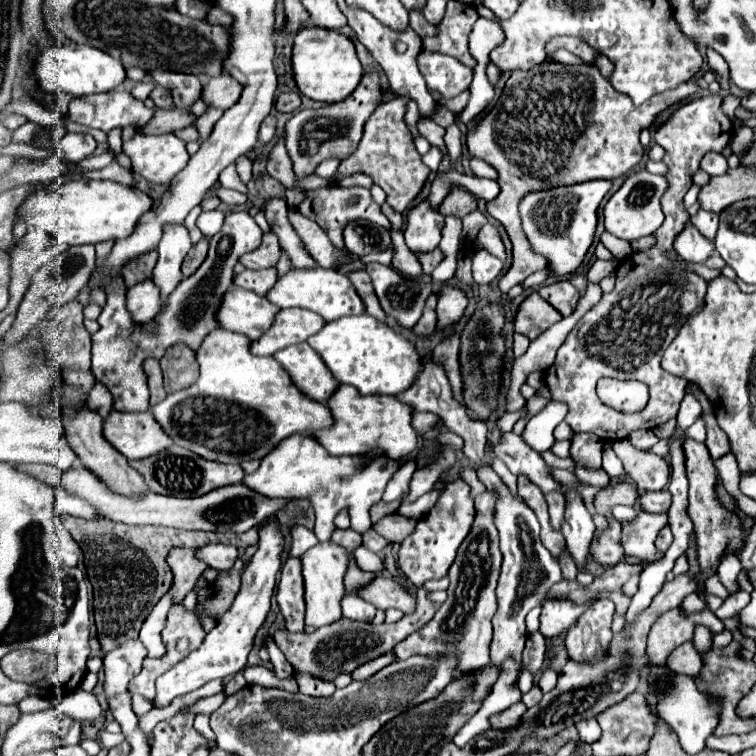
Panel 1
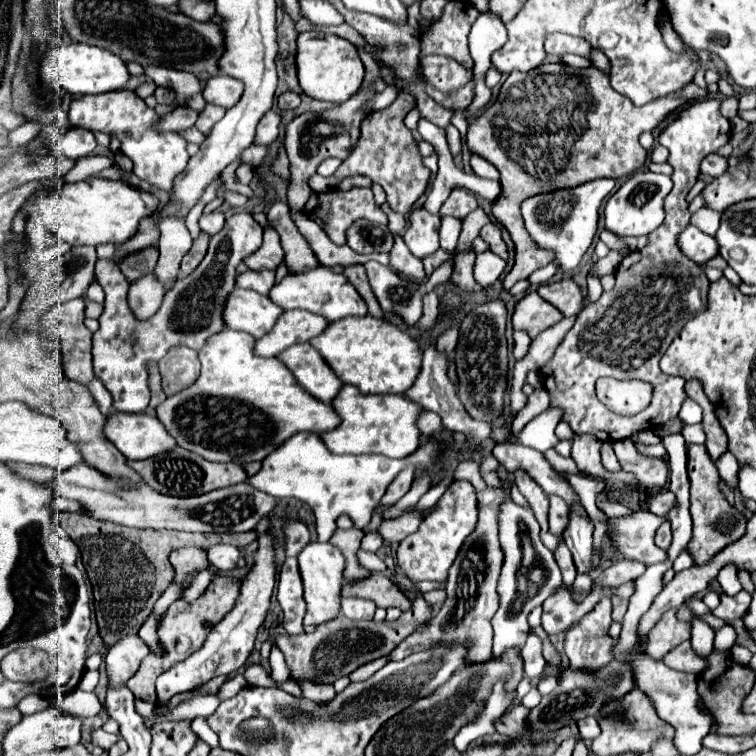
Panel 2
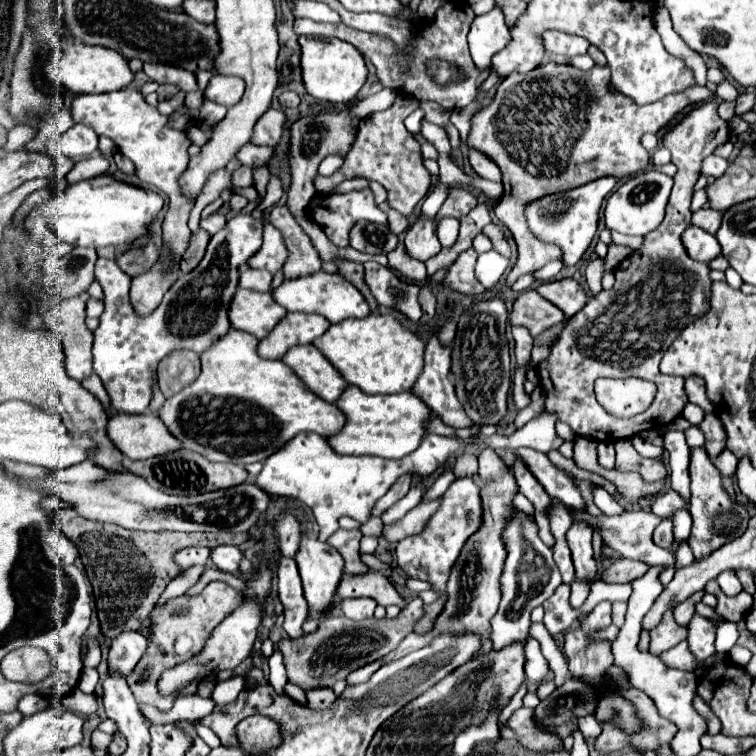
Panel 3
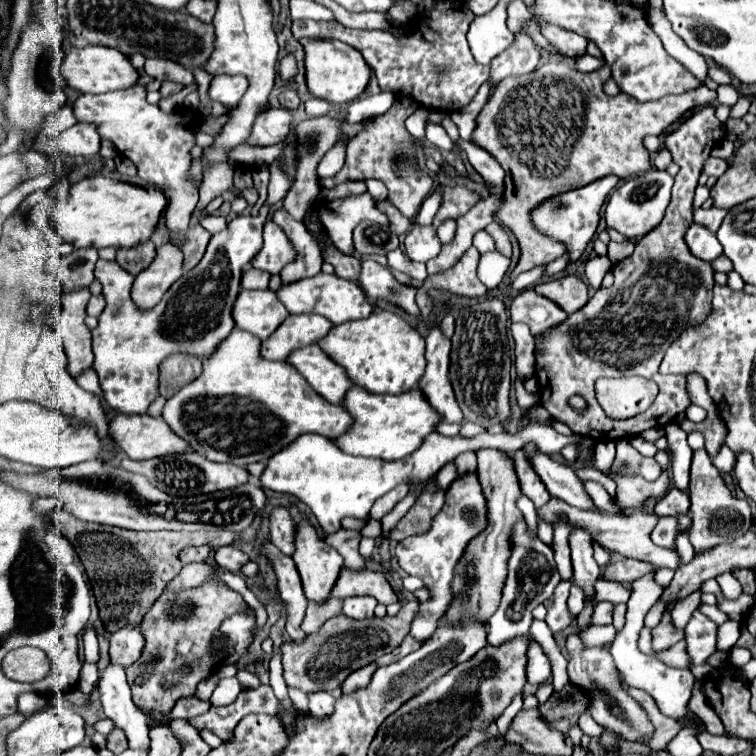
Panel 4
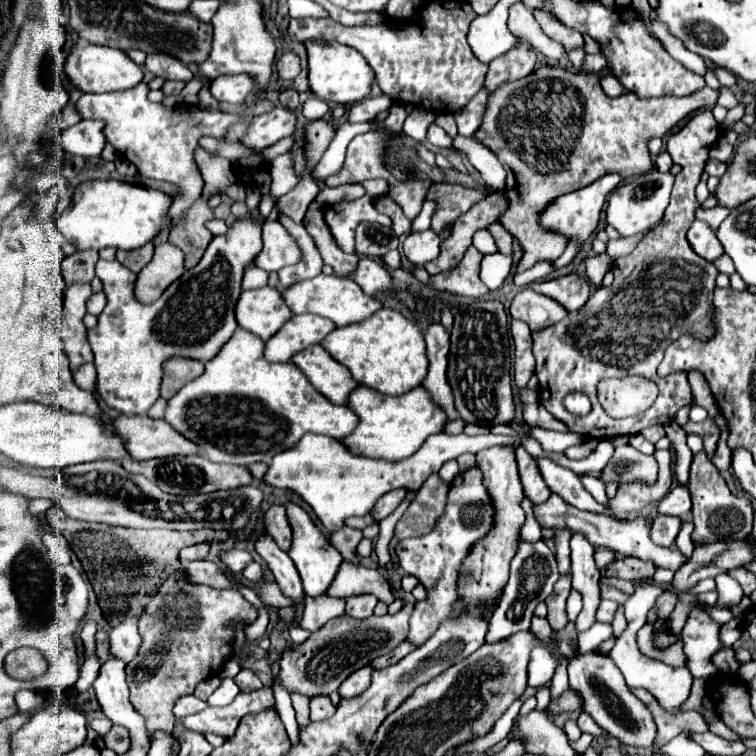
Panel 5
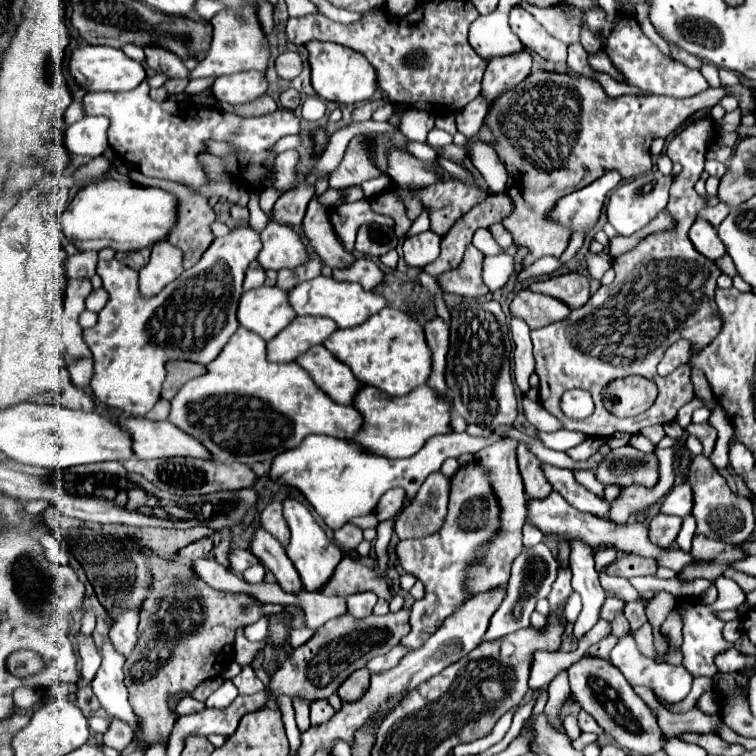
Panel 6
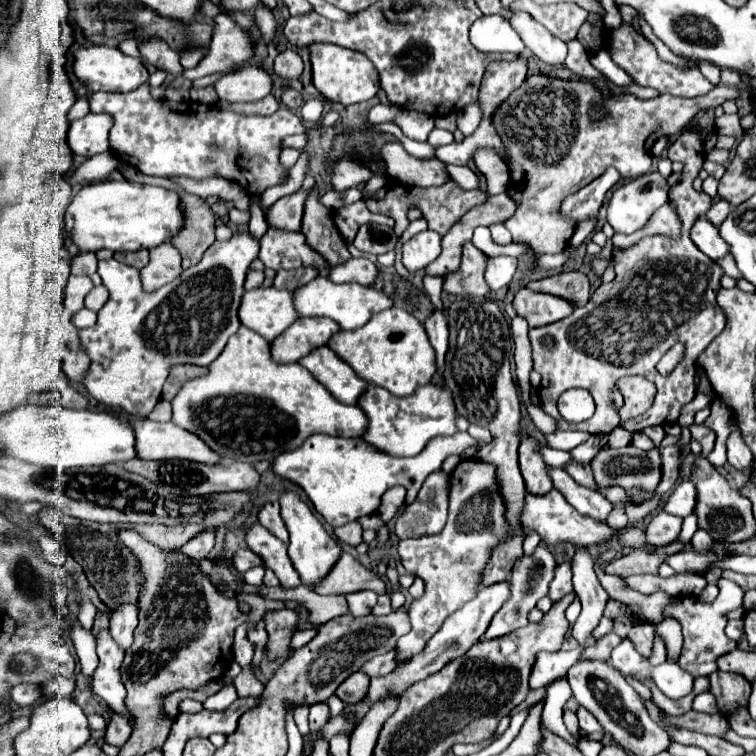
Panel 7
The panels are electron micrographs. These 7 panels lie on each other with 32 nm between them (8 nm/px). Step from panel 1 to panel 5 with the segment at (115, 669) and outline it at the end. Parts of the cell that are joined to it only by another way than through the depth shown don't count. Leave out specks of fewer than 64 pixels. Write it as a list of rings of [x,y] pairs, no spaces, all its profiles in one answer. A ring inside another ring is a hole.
[[[122,616],[120,624],[110,632],[110,652],[112,656],[124,660],[132,660],[136,656],[136,648],[140,648],[142,638],[138,634],[138,620],[130,616]]]

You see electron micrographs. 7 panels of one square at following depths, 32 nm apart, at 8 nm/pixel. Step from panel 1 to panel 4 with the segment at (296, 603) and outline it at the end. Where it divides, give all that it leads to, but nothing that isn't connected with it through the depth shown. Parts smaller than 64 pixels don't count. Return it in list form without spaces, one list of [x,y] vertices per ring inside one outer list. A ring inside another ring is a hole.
[[[276,550],[270,554],[270,558],[278,576],[280,598],[286,602],[286,632],[292,640],[302,640],[306,634],[300,630],[300,624],[304,620],[308,600],[304,595],[300,574],[296,572],[294,560],[282,552]]]

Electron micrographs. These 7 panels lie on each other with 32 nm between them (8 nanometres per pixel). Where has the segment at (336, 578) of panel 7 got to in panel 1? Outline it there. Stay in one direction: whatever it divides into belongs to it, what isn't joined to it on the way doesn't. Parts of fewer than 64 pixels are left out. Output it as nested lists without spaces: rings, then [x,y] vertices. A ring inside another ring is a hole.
[[[376,576],[374,582],[370,582],[366,588],[358,592],[364,600],[374,604],[378,610],[388,610],[388,608],[398,608],[404,614],[414,612],[416,608],[416,598],[408,592],[406,586],[402,586],[394,578],[384,578]]]

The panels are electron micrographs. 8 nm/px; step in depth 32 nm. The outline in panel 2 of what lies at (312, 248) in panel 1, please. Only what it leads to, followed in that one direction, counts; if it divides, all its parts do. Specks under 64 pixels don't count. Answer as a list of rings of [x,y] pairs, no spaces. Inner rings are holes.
[[[292,214],[292,220],[296,220],[296,228],[300,228],[300,234],[308,240],[314,256],[318,262],[326,268],[330,266],[346,266],[346,264],[366,264],[376,261],[380,264],[388,264],[390,256],[374,252],[372,254],[356,254],[348,246],[336,246],[330,242],[326,232],[308,216]]]

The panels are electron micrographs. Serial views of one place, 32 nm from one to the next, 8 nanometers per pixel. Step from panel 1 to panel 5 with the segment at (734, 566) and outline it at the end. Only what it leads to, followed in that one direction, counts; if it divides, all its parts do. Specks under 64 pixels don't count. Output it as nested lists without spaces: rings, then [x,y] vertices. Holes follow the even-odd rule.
[[[720,574],[716,578],[716,584],[718,584],[718,606],[720,608],[740,602],[740,598],[744,596],[740,584],[730,574]]]

